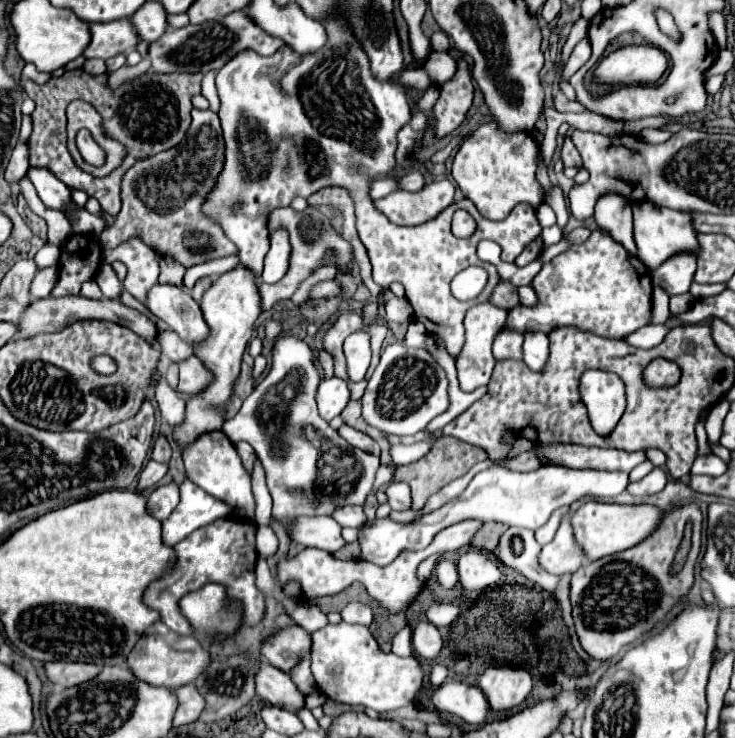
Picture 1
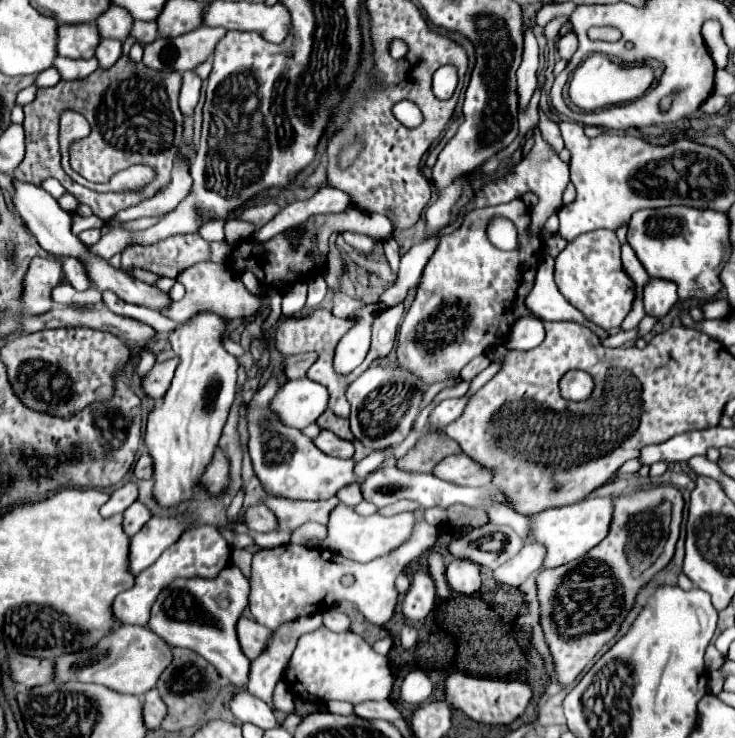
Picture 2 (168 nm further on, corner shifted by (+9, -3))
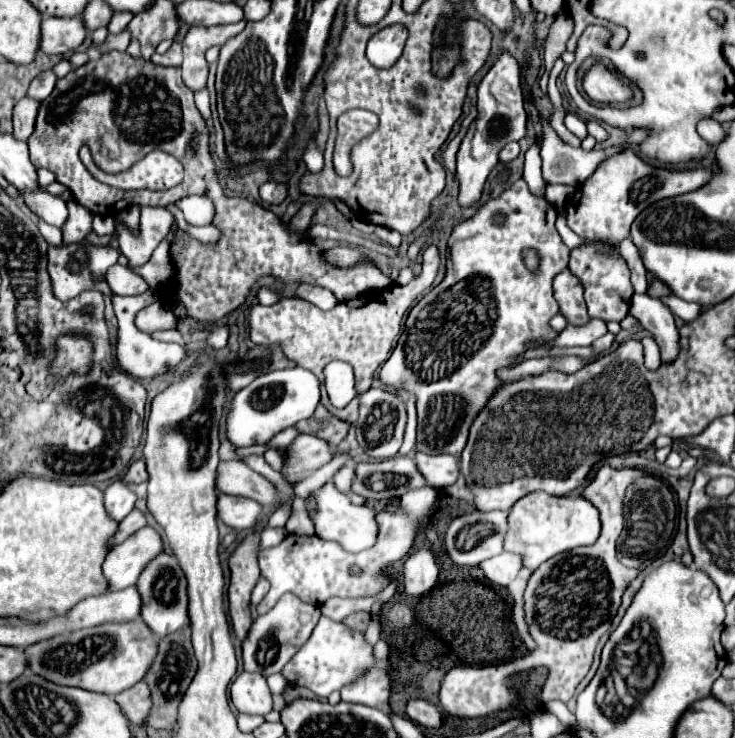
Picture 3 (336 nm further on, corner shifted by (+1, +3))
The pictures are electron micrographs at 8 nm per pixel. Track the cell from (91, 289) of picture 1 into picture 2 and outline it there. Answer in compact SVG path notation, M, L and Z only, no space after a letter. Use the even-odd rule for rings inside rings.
M62 257L60 263L62 263L62 273L64 273L64 277L68 279L68 283L70 283L76 291L84 291L84 289L90 287L90 279L88 279L84 267L82 267L76 259Z

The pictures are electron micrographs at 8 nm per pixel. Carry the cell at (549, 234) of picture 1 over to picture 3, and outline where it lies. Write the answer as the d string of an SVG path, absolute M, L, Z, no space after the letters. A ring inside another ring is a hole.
M652 337L641 340L644 347L644 365L651 371L655 371L661 365L660 348Z

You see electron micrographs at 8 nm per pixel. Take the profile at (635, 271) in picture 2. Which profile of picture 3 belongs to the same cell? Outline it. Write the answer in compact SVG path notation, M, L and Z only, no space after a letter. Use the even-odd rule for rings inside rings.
M652 275L650 285L648 285L648 295L650 297L668 297L668 295L672 295L672 289L668 289L668 285L664 285L664 281L660 281Z

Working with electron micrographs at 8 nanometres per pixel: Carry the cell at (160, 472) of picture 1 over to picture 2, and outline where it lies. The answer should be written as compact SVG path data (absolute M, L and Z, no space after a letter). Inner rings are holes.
M126 483L122 487L118 487L116 491L112 491L110 499L100 507L100 515L102 517L112 517L118 515L122 511L126 511L138 497L138 483Z

